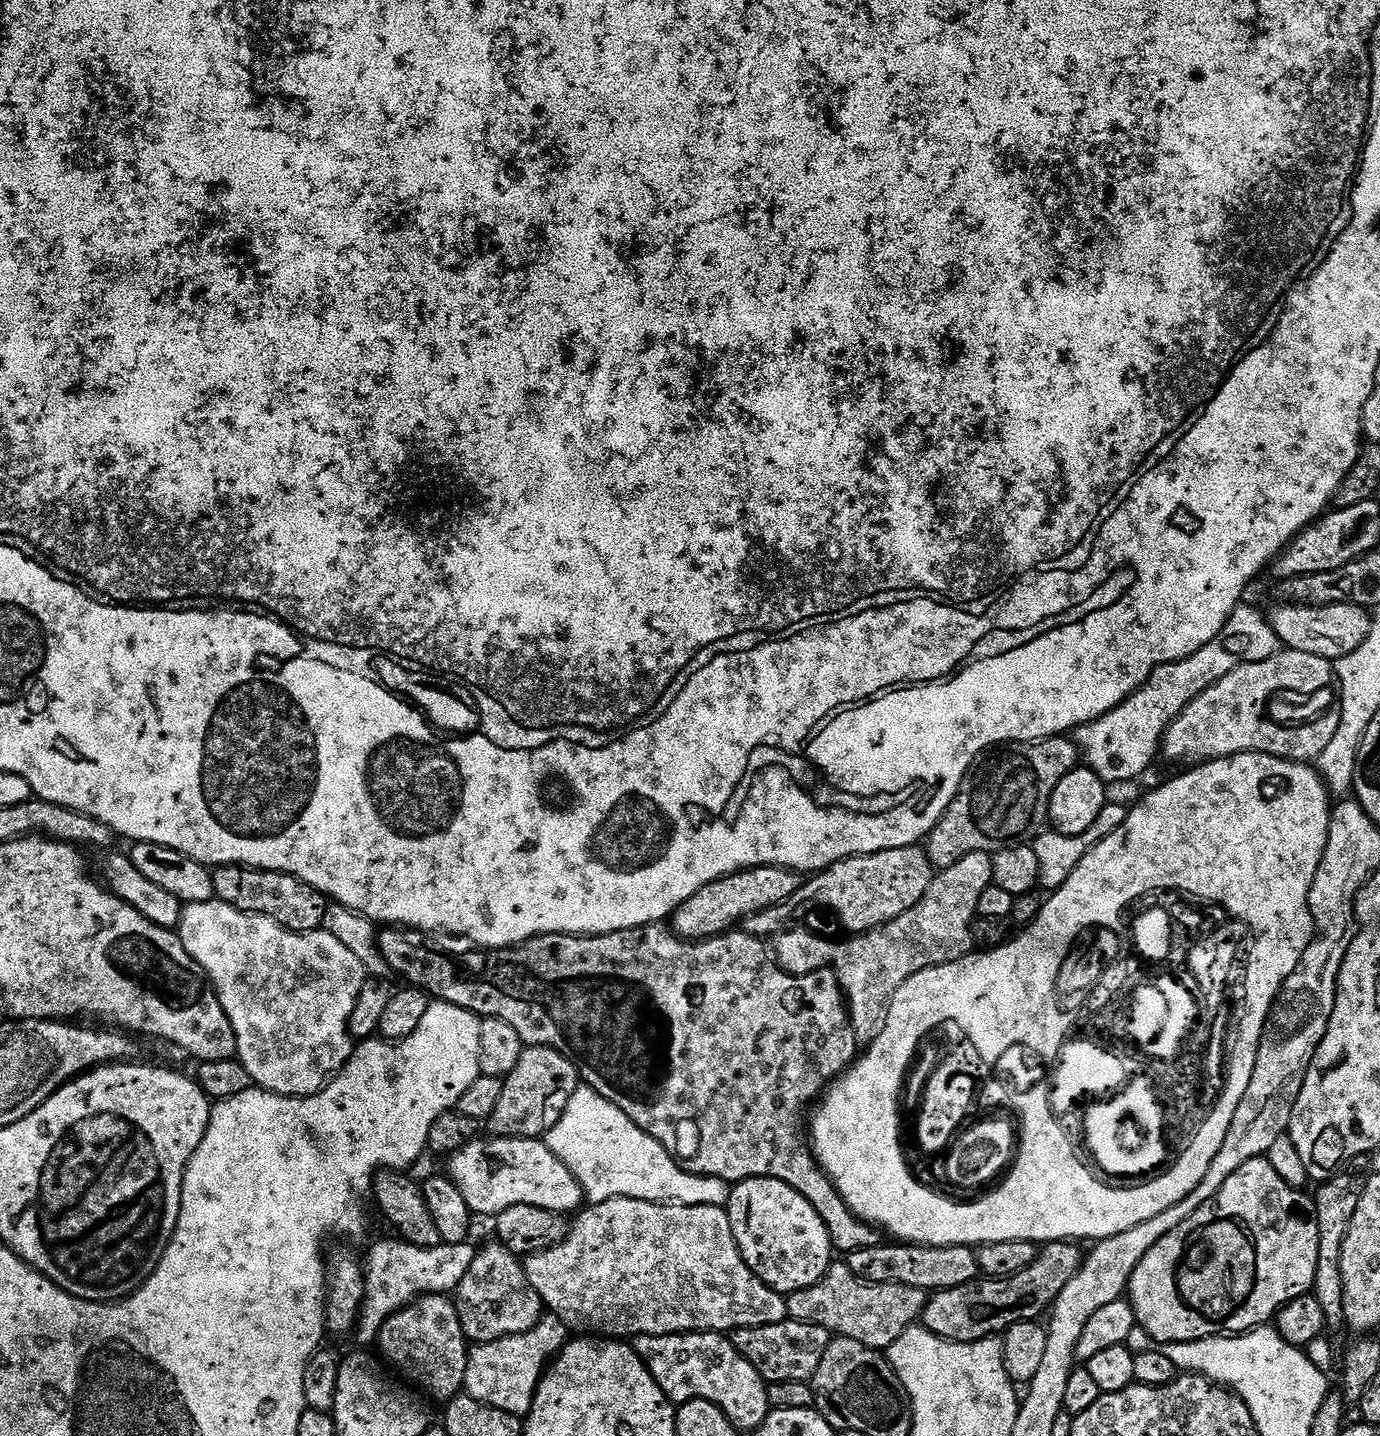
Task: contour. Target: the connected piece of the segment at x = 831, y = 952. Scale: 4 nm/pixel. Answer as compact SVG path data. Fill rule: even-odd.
M986 852L966 854L966 858L954 862L954 866L939 869L926 894L922 894L920 901L906 910L906 914L869 932L844 938L848 940L841 944L823 940L812 932L781 932L774 940L775 963L794 976L821 970L835 972L836 981L844 991L857 1045L867 1046L880 1031L892 996L907 980L927 968L961 960L973 951L972 920L977 919L978 898L982 898L982 890L992 883L991 855Z

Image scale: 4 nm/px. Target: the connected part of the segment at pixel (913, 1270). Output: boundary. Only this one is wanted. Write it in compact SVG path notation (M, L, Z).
M881 1242L872 1248L847 1253L848 1269L859 1280L870 1284L904 1284L924 1289L925 1293L941 1292L954 1286L966 1286L980 1276L975 1251L967 1244L930 1248L926 1244Z

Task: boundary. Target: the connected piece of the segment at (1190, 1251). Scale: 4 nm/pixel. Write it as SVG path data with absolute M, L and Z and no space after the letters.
M1261 1158L1238 1166L1238 1170L1234 1170L1234 1174L1230 1174L1230 1178L1226 1178L1226 1182L1222 1182L1222 1186L1218 1190L1218 1194L1214 1194L1214 1198L1210 1198L1202 1206L1198 1206L1198 1210L1194 1210L1194 1214L1190 1214L1190 1218L1186 1218L1186 1222L1182 1222L1182 1226L1170 1230L1170 1234L1166 1234L1166 1238L1162 1238L1148 1251L1146 1258L1142 1258L1142 1262L1138 1262L1138 1266L1130 1278L1126 1299L1132 1305L1137 1325L1148 1331L1149 1337L1157 1345L1205 1340L1211 1336L1243 1334L1267 1325L1280 1308L1286 1306L1286 1302L1311 1293L1314 1274L1317 1270L1318 1218L1316 1217L1315 1199L1307 1191L1292 1188L1286 1182L1282 1182L1282 1178L1278 1178L1278 1173L1274 1171L1274 1166L1270 1166L1270 1162L1266 1158Z

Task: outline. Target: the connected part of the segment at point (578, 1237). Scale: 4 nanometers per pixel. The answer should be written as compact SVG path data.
M614 1197L612 1200L606 1200L601 1204L585 1207L576 1218L577 1220L573 1224L571 1221L563 1240L559 1240L554 1246L543 1248L540 1252L534 1252L530 1256L523 1257L522 1263L526 1270L526 1278L530 1278L530 1286L534 1286L534 1290L538 1290L545 1309L551 1315L563 1320L575 1331L577 1328L577 1333L595 1334L600 1338L674 1336L686 1332L718 1332L724 1334L729 1330L757 1328L763 1324L777 1324L789 1319L787 1299L781 1293L773 1292L772 1289L766 1287L746 1266L746 1262L734 1242L728 1214L723 1207L718 1205L684 1205L671 1202L656 1203L654 1201L635 1200L632 1197Z

